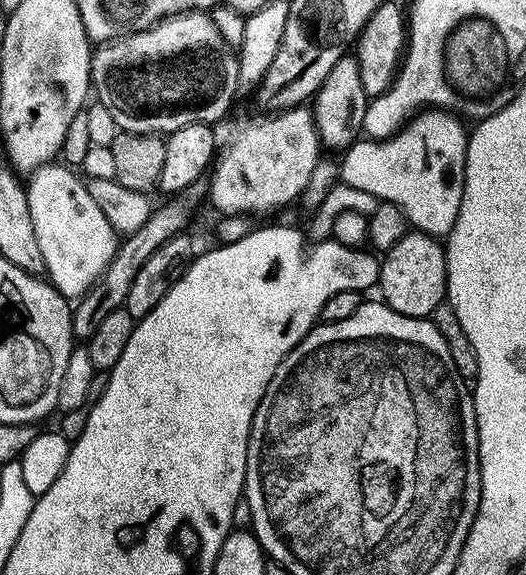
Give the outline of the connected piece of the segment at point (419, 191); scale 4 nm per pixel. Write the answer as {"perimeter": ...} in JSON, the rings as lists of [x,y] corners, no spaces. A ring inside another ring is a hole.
{"perimeter":[[[424,109],[402,127],[396,135],[387,139],[360,138],[346,148],[341,155],[341,179],[355,191],[376,195],[376,200],[397,205],[405,213],[408,224],[414,230],[427,235],[446,237],[457,221],[461,209],[461,197],[465,189],[465,165],[467,164],[468,128],[463,128],[450,111]]]}

